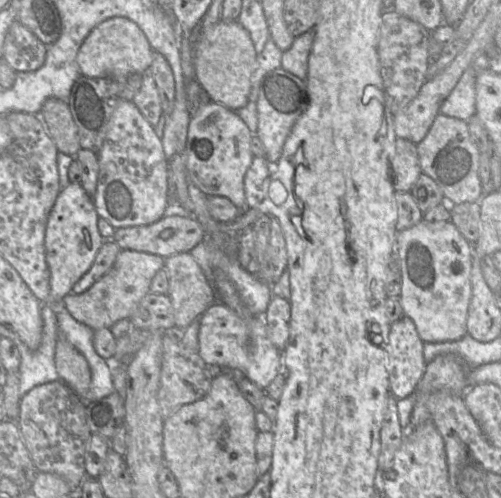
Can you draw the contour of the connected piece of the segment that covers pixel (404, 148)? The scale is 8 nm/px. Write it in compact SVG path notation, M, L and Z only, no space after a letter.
M403 138L396 139L395 155L390 162L391 181L396 192L410 192L422 173L416 145Z

